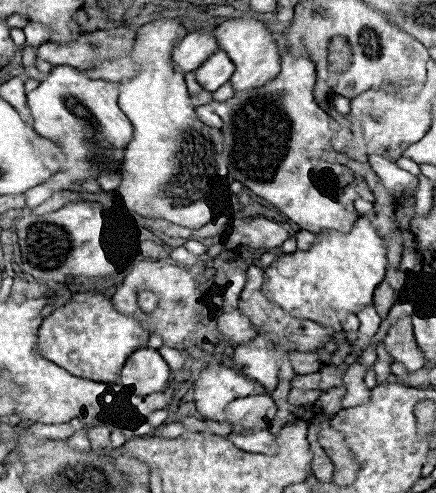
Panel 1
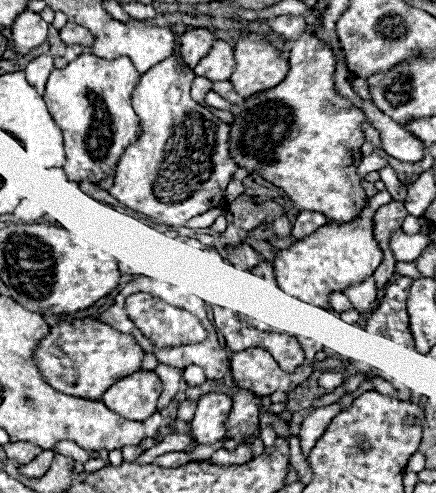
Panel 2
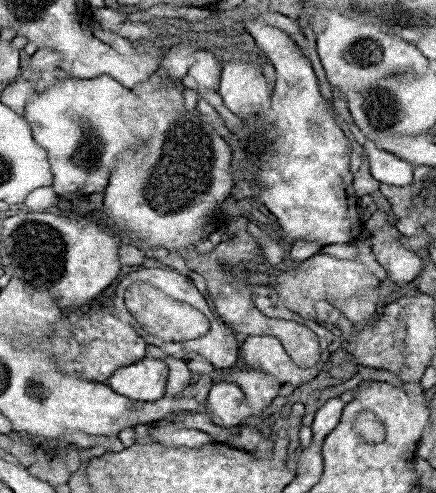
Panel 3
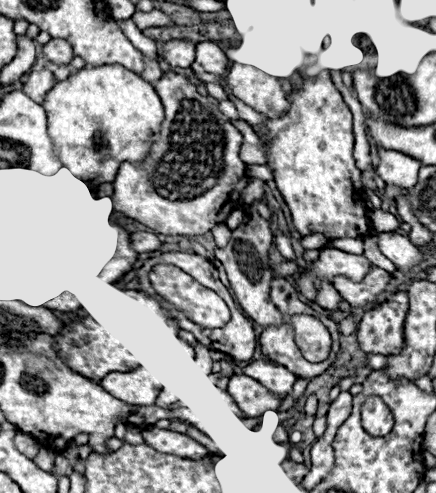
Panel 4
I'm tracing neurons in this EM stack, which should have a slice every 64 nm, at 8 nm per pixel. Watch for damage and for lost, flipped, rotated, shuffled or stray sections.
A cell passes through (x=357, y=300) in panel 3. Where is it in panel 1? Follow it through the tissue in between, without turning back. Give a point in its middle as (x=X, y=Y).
(x=370, y=323)

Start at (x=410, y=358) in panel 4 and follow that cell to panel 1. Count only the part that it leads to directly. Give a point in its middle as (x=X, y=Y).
(x=428, y=328)

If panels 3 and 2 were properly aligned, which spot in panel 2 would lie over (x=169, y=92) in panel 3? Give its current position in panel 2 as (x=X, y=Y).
(x=179, y=80)

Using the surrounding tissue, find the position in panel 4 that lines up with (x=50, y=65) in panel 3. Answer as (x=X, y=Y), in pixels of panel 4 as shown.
(x=65, y=52)

